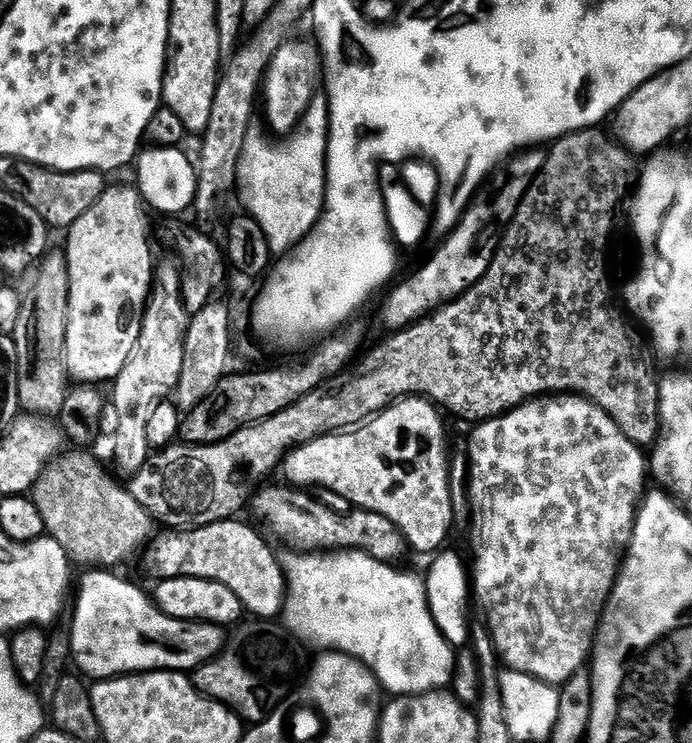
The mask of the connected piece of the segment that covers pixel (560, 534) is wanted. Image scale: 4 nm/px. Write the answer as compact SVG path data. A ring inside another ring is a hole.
M544 394L539 398L531 398L500 416L479 421L473 428L476 429L468 436L468 460L466 459L466 512L472 515L472 525L468 528L468 548L472 551L470 592L474 597L475 607L476 604L480 607L480 612L488 623L486 631L492 637L495 655L504 659L505 669L530 674L547 684L563 686L574 673L581 671L589 663L600 617L604 614L604 607L620 576L620 566L624 563L632 531L636 526L636 514L646 495L644 479L647 481L650 476L645 449L633 442L606 410L579 394Z

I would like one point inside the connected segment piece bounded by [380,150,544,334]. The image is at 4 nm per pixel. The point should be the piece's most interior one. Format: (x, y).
(465, 254)

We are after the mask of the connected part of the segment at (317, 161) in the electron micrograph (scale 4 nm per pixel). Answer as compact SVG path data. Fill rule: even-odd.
M324 94L313 95L308 103L298 124L291 129L292 132L285 140L280 140L275 144L272 140L267 140L264 136L259 136L256 130L249 131L248 137L244 142L244 149L240 155L240 160L236 163L236 183L235 191L240 191L240 200L245 204L247 215L252 216L258 222L258 226L262 226L262 234L266 234L268 245L271 246L273 253L284 254L289 251L298 241L302 240L309 232L313 225L320 220L321 214L324 212L324 191L328 185L328 97Z

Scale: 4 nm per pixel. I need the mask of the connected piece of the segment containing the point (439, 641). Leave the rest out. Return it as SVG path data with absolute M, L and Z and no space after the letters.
M312 550L308 556L288 556L282 560L282 569L286 581L286 595L283 597L282 619L284 618L283 627L289 633L293 632L300 640L309 640L312 644L318 644L322 650L333 650L345 652L348 656L355 657L367 665L368 669L375 674L376 680L380 683L381 689L393 697L398 696L416 696L419 692L428 692L431 690L440 690L452 683L452 672L456 669L456 652L451 644L442 638L438 626L434 626L434 618L430 614L428 605L428 596L424 592L424 580L421 577L411 576L408 572L399 572L399 567L384 564L381 560L370 558L370 554L358 552L355 550Z

